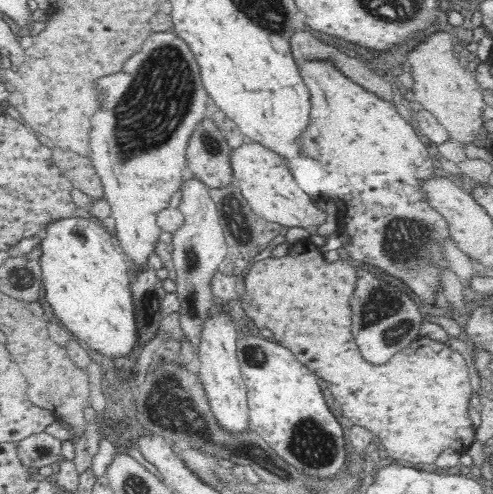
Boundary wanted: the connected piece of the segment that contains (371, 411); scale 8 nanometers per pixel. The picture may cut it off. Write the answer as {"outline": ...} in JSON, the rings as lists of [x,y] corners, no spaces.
{"outline":[[[300,240],[291,244],[288,254],[274,258],[267,257],[265,259],[256,261],[248,270],[244,273],[244,282],[246,284],[246,294],[242,298],[242,308],[247,315],[252,318],[254,324],[258,328],[268,328],[273,332],[273,337],[276,341],[283,344],[286,348],[290,349],[296,358],[304,363],[310,371],[316,376],[322,378],[328,383],[328,387],[336,399],[340,402],[341,408],[344,411],[348,420],[352,420],[353,426],[359,426],[364,430],[367,430],[373,440],[378,442],[383,450],[383,455],[388,455],[398,466],[405,466],[406,468],[412,468],[412,466],[418,466],[418,464],[432,464],[436,462],[436,459],[442,452],[451,450],[452,452],[464,453],[466,450],[470,450],[472,442],[474,442],[474,436],[476,436],[476,429],[472,424],[472,418],[468,417],[468,410],[470,410],[470,394],[472,390],[472,384],[470,383],[470,370],[466,360],[462,357],[462,354],[456,350],[452,350],[446,343],[432,340],[429,337],[420,337],[404,348],[404,352],[400,354],[394,354],[386,364],[382,366],[374,366],[368,364],[359,355],[357,344],[355,343],[353,334],[351,333],[350,324],[352,324],[352,314],[350,314],[350,300],[354,296],[354,290],[358,287],[358,275],[357,269],[351,265],[351,262],[347,263],[343,259],[338,259],[334,262],[327,262],[323,256],[323,253],[319,251],[319,247],[316,246],[311,240]]]}

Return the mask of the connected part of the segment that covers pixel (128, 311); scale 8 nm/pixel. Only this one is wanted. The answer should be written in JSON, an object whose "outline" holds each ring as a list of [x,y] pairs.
{"outline":[[[72,216],[46,226],[46,236],[39,245],[42,249],[39,261],[45,298],[70,335],[106,358],[135,357],[141,349],[138,346],[141,338],[138,336],[137,310],[131,290],[131,266],[125,254],[114,249],[111,233],[92,217],[85,219]]]}

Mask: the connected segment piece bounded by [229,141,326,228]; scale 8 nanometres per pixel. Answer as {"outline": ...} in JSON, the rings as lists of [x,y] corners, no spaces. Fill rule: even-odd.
{"outline":[[[246,141],[234,150],[231,150],[230,164],[233,170],[235,184],[240,187],[243,197],[252,210],[268,223],[275,222],[283,227],[318,227],[324,224],[326,212],[320,210],[310,202],[310,198],[294,180],[287,164],[259,143]]]}

